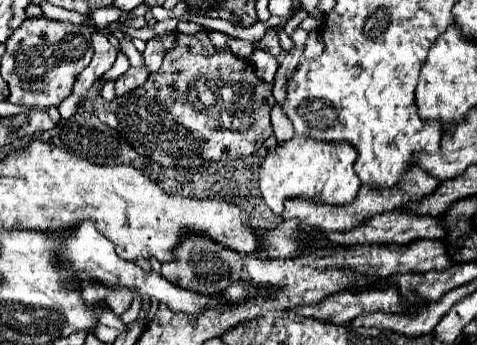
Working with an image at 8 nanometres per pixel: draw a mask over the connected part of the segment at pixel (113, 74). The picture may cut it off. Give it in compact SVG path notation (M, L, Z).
M119 52L119 54L117 54L117 60L115 60L115 64L113 64L113 68L111 68L105 76L101 76L101 82L117 80L123 72L127 72L127 68L129 68L129 60L127 60L127 56L125 56L123 52Z

